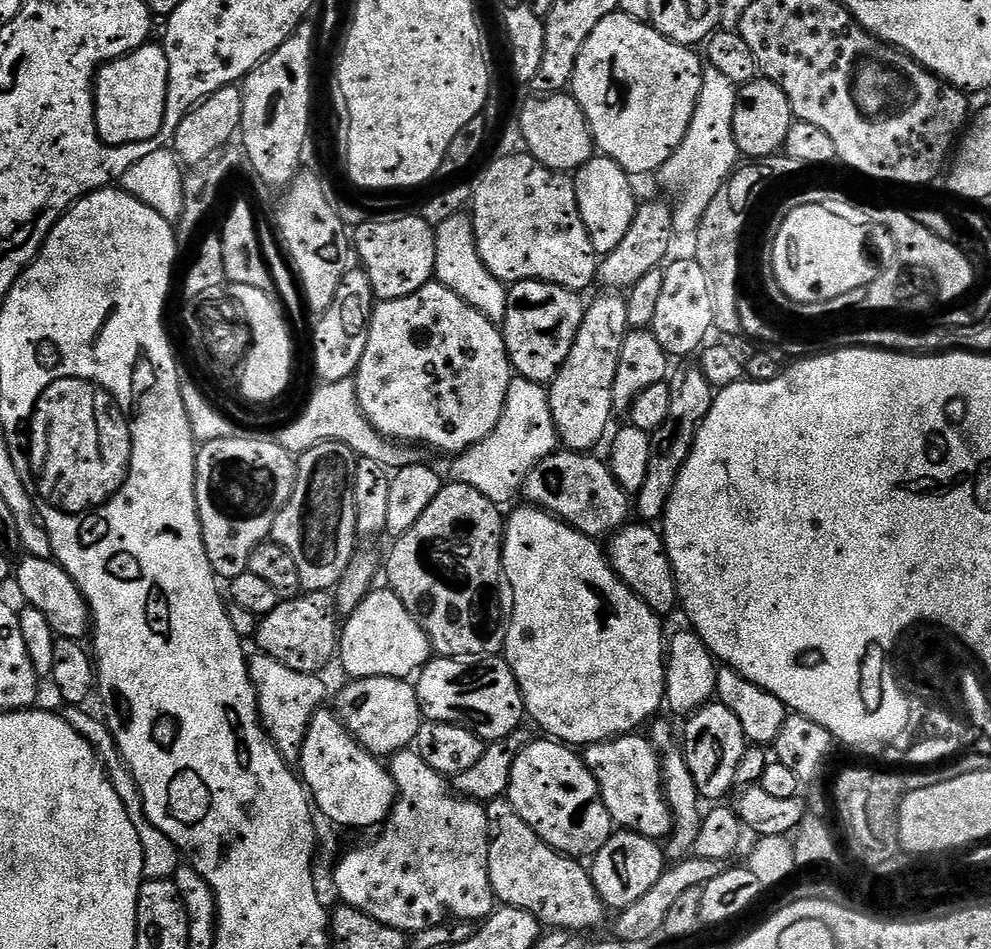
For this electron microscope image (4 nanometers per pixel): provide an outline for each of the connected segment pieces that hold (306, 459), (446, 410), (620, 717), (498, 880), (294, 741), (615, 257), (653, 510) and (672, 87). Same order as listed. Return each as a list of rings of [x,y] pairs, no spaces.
[[[338,442],[319,444],[309,452],[303,453],[296,465],[294,490],[284,509],[276,516],[271,539],[281,544],[290,554],[290,558],[294,558],[294,566],[298,566],[300,586],[305,593],[335,589],[346,566],[352,561],[352,555],[358,551],[354,510],[354,470],[357,459],[358,457],[349,448]]]
[[[430,282],[414,294],[377,303],[368,324],[366,354],[354,377],[364,416],[389,440],[461,454],[498,426],[514,377],[503,331],[445,284]]]
[[[523,506],[524,508],[520,508],[517,510],[513,516],[509,515],[507,517],[506,523],[504,525],[504,567],[502,569],[503,579],[506,581],[506,588],[512,591],[512,608],[510,604],[510,619],[507,621],[508,625],[508,633],[506,634],[506,642],[504,643],[504,650],[502,653],[502,658],[506,663],[510,666],[510,670],[514,674],[514,678],[518,682],[518,686],[520,687],[520,693],[522,694],[522,698],[524,699],[524,710],[525,713],[530,717],[530,720],[533,720],[534,723],[537,724],[538,727],[541,728],[541,733],[547,734],[551,739],[557,742],[563,742],[569,746],[577,746],[576,744],[580,744],[579,746],[587,746],[590,744],[600,744],[604,740],[615,740],[618,736],[626,736],[632,733],[635,733],[637,730],[643,729],[640,728],[649,723],[657,715],[656,712],[661,707],[662,709],[665,707],[666,701],[664,699],[664,674],[666,671],[666,636],[664,640],[664,628],[660,625],[661,617],[657,615],[657,613],[653,612],[651,606],[647,604],[642,598],[638,598],[629,590],[628,587],[625,586],[623,580],[621,580],[620,575],[618,575],[615,570],[613,570],[612,565],[608,563],[608,558],[603,547],[600,548],[595,539],[593,537],[587,536],[586,534],[582,534],[577,528],[572,527],[570,524],[565,524],[563,520],[560,519],[559,516],[552,515],[551,512],[544,511],[543,508],[538,508],[535,506]]]
[[[506,799],[487,801],[488,809],[488,873],[495,899],[509,908],[521,908],[534,914],[541,925],[552,930],[583,933],[604,920],[606,906],[592,881],[591,871],[584,868],[579,859],[556,852],[517,814],[512,803]]]
[[[261,652],[255,655],[249,659],[249,672],[259,702],[260,718],[284,760],[297,763],[310,718],[325,703],[326,686],[322,676],[317,673],[291,670],[284,663]]]
[[[652,200],[649,204],[641,203],[634,214],[634,222],[630,222],[630,230],[626,230],[626,238],[622,238],[614,250],[603,253],[596,270],[597,281],[601,285],[617,284],[620,290],[633,288],[645,274],[660,268],[669,259],[668,247],[672,240],[674,241],[672,208],[660,200]]]
[[[698,366],[692,368],[671,369],[666,381],[670,390],[670,408],[668,417],[662,426],[655,428],[650,434],[650,463],[646,469],[646,482],[642,482],[639,492],[634,496],[634,512],[641,521],[656,522],[663,517],[666,506],[670,502],[670,494],[678,482],[678,474],[690,454],[700,429],[700,423],[706,418],[714,399],[714,389]]]
[[[619,10],[602,18],[602,22],[594,26],[594,34],[586,38],[574,66],[570,92],[586,114],[595,147],[618,162],[629,176],[639,178],[647,172],[659,173],[674,150],[678,150],[682,138],[686,138],[686,130],[690,126],[690,118],[694,118],[698,94],[702,90],[705,69],[702,60],[700,64],[694,53],[692,48],[667,40],[651,23],[635,20]]]

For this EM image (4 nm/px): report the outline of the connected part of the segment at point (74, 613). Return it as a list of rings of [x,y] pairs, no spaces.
[[[21,555],[20,564],[15,565],[14,577],[17,588],[22,590],[27,607],[39,610],[50,622],[52,631],[62,640],[83,641],[90,632],[90,613],[84,595],[78,590],[74,578],[70,578],[68,571],[57,564],[55,559]]]

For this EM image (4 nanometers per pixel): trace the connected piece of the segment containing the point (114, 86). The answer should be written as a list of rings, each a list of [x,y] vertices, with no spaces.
[[[146,42],[142,47],[97,69],[94,81],[96,132],[112,147],[137,144],[161,135],[165,127],[165,104],[169,86],[169,58],[161,45]]]

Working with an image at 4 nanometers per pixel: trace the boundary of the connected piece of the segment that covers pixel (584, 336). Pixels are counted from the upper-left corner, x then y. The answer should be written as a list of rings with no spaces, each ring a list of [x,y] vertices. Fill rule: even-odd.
[[[600,296],[584,309],[582,326],[574,346],[558,374],[547,389],[550,414],[553,415],[559,443],[573,452],[591,453],[604,436],[608,423],[614,419],[612,391],[614,374],[618,374],[618,358],[622,342],[630,329],[626,318],[627,299],[620,296]]]

